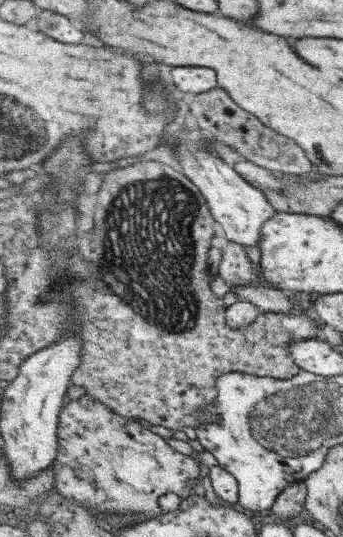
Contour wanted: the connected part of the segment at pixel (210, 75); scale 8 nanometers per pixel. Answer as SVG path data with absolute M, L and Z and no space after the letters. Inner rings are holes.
M178 66L172 70L172 78L181 91L192 96L219 86L217 72L205 66Z

